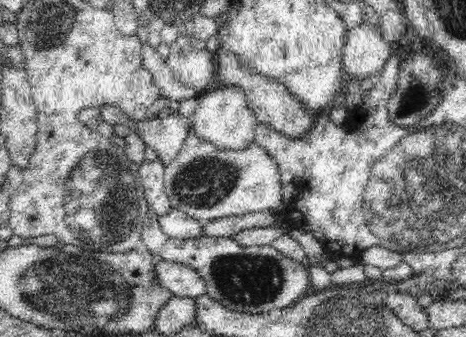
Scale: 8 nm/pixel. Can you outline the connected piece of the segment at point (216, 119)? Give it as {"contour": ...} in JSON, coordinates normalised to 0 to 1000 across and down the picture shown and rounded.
{"contour":[[[470,258],[457,270],[425,285],[423,300],[427,309],[418,335],[408,347],[408,356],[412,359],[412,395],[436,421],[448,421],[472,445],[513,445],[534,439],[534,433],[545,424],[554,359],[541,338],[541,326],[534,318],[532,288],[526,282],[526,273],[517,258]]]}

